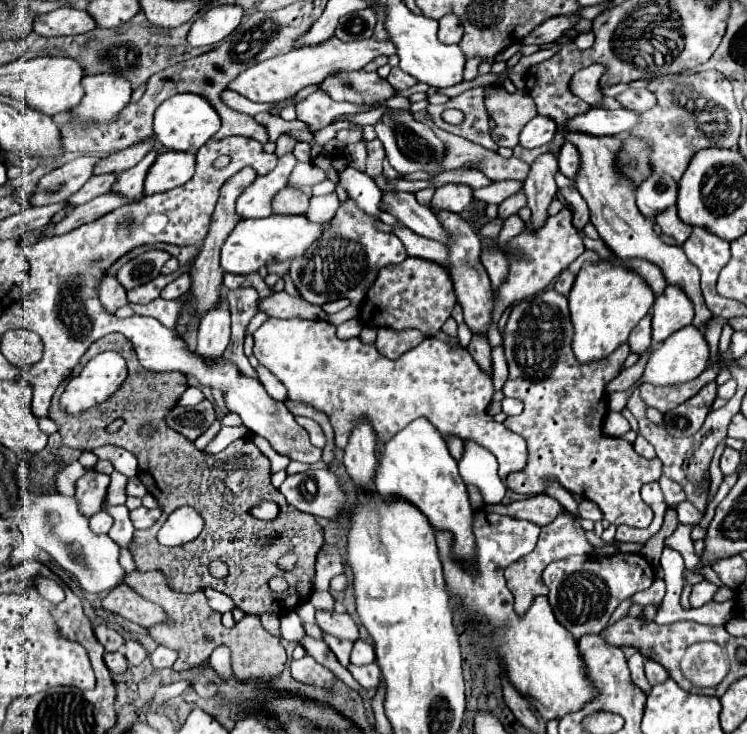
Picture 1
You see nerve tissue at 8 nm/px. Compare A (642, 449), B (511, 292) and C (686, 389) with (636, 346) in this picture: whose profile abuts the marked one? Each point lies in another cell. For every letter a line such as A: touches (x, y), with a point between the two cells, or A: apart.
A: apart
B: apart
C: apart

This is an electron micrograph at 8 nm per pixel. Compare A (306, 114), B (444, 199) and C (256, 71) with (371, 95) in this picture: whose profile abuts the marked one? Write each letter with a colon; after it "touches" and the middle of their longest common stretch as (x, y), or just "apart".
A: touches (343, 101)
B: apart
C: touches (337, 71)

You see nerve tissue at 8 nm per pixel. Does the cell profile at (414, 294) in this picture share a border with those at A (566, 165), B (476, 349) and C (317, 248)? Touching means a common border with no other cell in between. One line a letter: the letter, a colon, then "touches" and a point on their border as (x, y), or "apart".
A: apart
B: apart
C: touches (377, 274)

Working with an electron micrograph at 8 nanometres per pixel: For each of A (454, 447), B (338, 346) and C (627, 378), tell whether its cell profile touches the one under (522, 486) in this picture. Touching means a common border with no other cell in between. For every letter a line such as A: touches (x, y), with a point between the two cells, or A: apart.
A: apart
B: touches (526, 445)
C: touches (610, 380)

